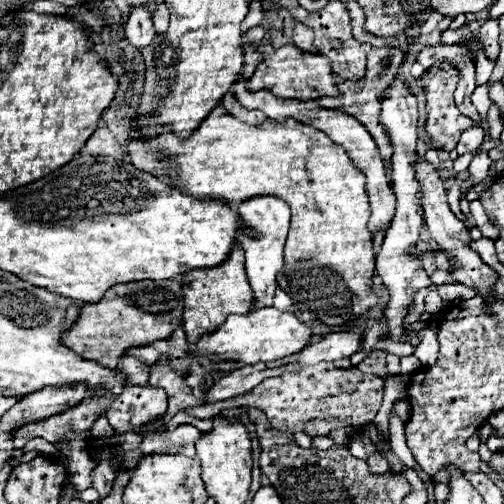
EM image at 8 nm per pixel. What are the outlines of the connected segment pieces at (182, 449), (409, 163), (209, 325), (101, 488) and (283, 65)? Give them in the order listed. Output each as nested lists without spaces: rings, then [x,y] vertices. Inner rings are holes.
[[[178,425],[174,431],[164,433],[152,433],[146,435],[140,443],[140,451],[144,455],[148,453],[180,453],[186,457],[194,457],[194,443],[200,437],[200,431],[194,425]]]
[[[396,79],[382,95],[382,113],[380,113],[380,123],[384,125],[390,143],[394,147],[392,155],[392,187],[396,193],[396,215],[386,229],[384,243],[376,255],[376,271],[382,277],[382,283],[390,289],[390,301],[384,309],[384,319],[388,321],[388,333],[390,339],[394,341],[404,341],[404,315],[408,313],[408,305],[414,301],[414,293],[422,287],[428,287],[432,281],[422,269],[420,259],[414,253],[416,243],[420,241],[420,229],[422,229],[422,211],[420,211],[420,183],[416,181],[416,145],[418,145],[418,107],[416,107],[416,97],[406,89],[406,85]]]
[[[240,245],[232,247],[228,261],[216,269],[194,269],[182,275],[184,285],[184,331],[190,343],[200,335],[218,329],[230,313],[248,313],[252,309],[252,289],[244,271],[244,251]]]
[[[100,461],[94,471],[92,471],[92,487],[100,493],[100,499],[104,499],[110,489],[112,489],[112,481],[114,481],[114,469],[110,467],[108,461]]]
[[[284,45],[276,51],[272,51],[270,55],[266,55],[264,61],[260,61],[256,71],[252,73],[252,77],[246,79],[246,83],[248,83],[248,89],[252,89],[252,91],[268,89],[276,97],[284,97],[284,99],[290,97],[290,99],[308,101],[308,99],[316,99],[322,95],[338,93],[330,61],[320,53],[306,53],[294,45]]]

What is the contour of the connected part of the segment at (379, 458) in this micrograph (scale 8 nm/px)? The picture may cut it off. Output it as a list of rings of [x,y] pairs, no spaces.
[[[374,453],[370,459],[368,459],[368,465],[370,469],[374,469],[374,473],[386,473],[390,469],[390,463],[386,461],[386,457],[382,453]]]

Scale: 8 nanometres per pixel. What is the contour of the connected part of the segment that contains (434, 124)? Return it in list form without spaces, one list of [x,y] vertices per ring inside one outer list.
[[[442,61],[438,67],[426,71],[426,73],[420,77],[420,81],[422,81],[422,85],[424,85],[426,111],[428,111],[426,133],[428,133],[428,137],[430,137],[430,143],[432,143],[436,149],[442,149],[442,151],[452,151],[452,149],[456,147],[456,143],[458,143],[460,133],[462,133],[464,129],[468,129],[468,127],[474,125],[474,123],[470,121],[470,117],[462,115],[462,113],[458,111],[456,103],[454,103],[452,93],[454,93],[456,87],[458,87],[458,79],[460,79],[460,71],[458,71],[454,65],[446,63],[446,61]]]

